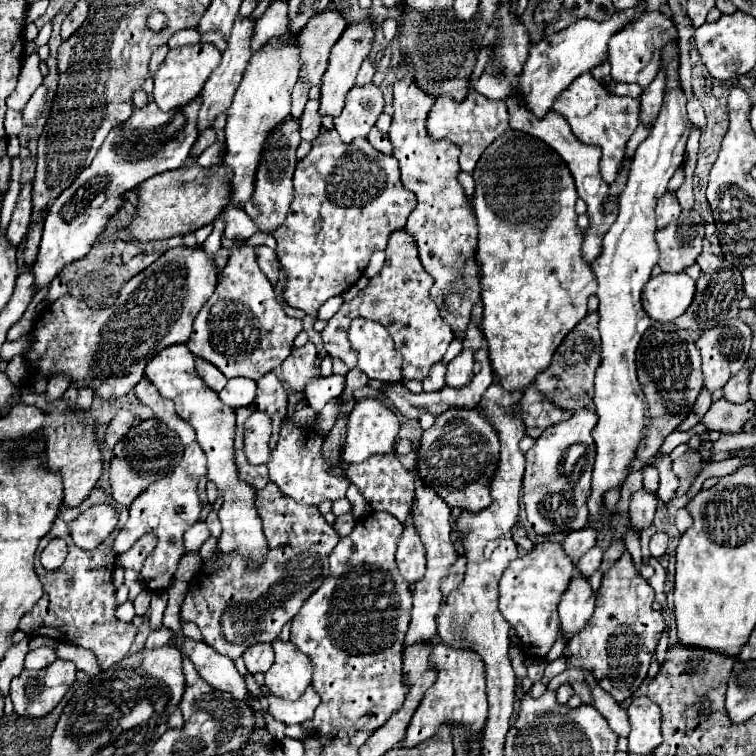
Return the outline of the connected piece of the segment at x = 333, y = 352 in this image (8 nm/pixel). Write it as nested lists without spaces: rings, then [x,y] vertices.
[[[394,232],[390,236],[386,248],[386,262],[380,274],[368,280],[368,286],[358,292],[352,302],[344,302],[342,308],[328,320],[328,326],[322,330],[322,340],[326,352],[331,357],[340,358],[349,370],[356,366],[356,353],[348,342],[347,330],[354,318],[368,318],[378,320],[392,336],[398,354],[402,356],[402,380],[416,380],[422,382],[432,366],[442,360],[454,334],[450,326],[440,318],[436,304],[430,300],[428,290],[432,286],[430,276],[424,272],[414,240],[404,232]]]

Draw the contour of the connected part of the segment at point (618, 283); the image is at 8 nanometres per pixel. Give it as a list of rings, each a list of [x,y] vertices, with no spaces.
[[[666,46],[662,50],[664,66],[668,68],[668,84],[664,92],[664,104],[654,122],[650,136],[638,146],[630,170],[630,178],[626,190],[620,196],[618,218],[612,228],[604,234],[602,252],[598,260],[592,262],[598,290],[596,296],[600,298],[600,338],[602,338],[602,364],[596,370],[596,384],[594,384],[594,404],[598,414],[598,424],[592,430],[596,442],[596,464],[592,474],[592,490],[588,496],[588,510],[590,522],[598,522],[604,510],[604,494],[612,488],[624,486],[626,478],[632,472],[632,462],[636,460],[638,446],[644,440],[644,432],[650,428],[648,408],[644,392],[638,384],[636,376],[636,348],[650,326],[650,318],[642,308],[642,288],[650,278],[652,268],[658,262],[658,246],[656,246],[656,216],[654,206],[658,198],[666,192],[668,180],[684,162],[686,140],[690,134],[690,120],[686,114],[686,98],[682,88],[678,88],[678,48]]]

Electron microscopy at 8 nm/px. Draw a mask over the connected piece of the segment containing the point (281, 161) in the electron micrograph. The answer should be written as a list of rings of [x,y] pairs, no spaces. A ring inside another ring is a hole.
[[[288,118],[284,124],[280,124],[268,138],[258,174],[256,174],[256,184],[254,184],[254,196],[244,204],[244,210],[248,216],[258,224],[260,232],[274,234],[274,228],[286,220],[286,212],[292,200],[292,174],[296,168],[296,148],[300,144],[300,134],[298,134],[298,120]]]

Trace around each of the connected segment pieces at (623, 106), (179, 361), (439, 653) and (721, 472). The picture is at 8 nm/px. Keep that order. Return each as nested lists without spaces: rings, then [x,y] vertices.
[[[592,74],[578,76],[578,80],[574,80],[574,84],[570,84],[570,88],[566,88],[562,92],[562,96],[558,96],[558,100],[552,106],[554,112],[562,114],[568,120],[574,136],[580,142],[600,146],[600,150],[602,150],[600,176],[608,184],[616,178],[616,172],[618,172],[618,168],[620,168],[620,164],[624,160],[626,142],[634,134],[634,130],[638,126],[638,108],[640,108],[638,98],[612,94]]]
[[[176,344],[172,348],[164,348],[150,364],[146,366],[146,378],[158,388],[162,398],[168,398],[176,406],[176,414],[186,420],[196,430],[196,442],[204,450],[208,458],[208,482],[216,484],[216,490],[222,494],[222,506],[218,510],[218,518],[222,524],[222,534],[216,544],[216,552],[236,554],[240,558],[248,558],[248,568],[254,570],[262,566],[266,560],[266,536],[262,532],[262,520],[254,506],[256,490],[250,484],[242,482],[238,476],[238,466],[234,464],[234,432],[236,432],[236,414],[230,406],[222,404],[218,394],[212,392],[202,380],[198,380],[194,368],[194,354],[186,348],[186,344]]]
[[[446,642],[432,644],[430,652],[430,664],[436,670],[436,682],[432,688],[424,692],[424,698],[414,712],[408,732],[400,746],[416,746],[430,736],[436,734],[440,724],[466,724],[472,728],[472,736],[484,728],[486,724],[486,670],[482,668],[482,658],[476,652],[470,652],[470,648],[450,648]]]
[[[732,458],[732,460],[703,460],[701,464],[702,470],[689,488],[686,494],[687,497],[692,499],[696,496],[696,494],[702,489],[703,483],[706,479],[732,474],[740,464],[746,464],[746,460],[738,460],[738,458]]]

